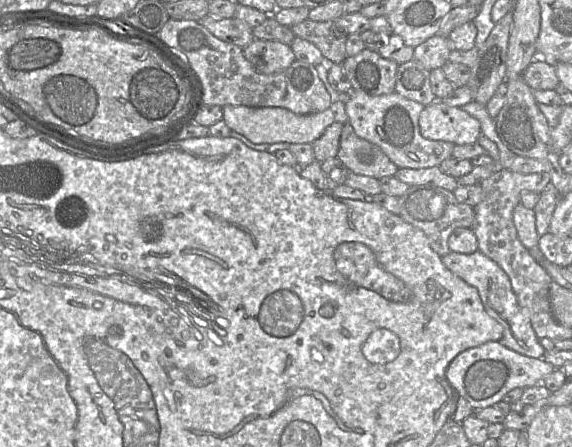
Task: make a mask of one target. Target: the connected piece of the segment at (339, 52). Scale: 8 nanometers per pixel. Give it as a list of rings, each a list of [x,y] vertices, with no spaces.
[[[308,18],[290,27],[292,33],[315,45],[323,57],[334,64],[342,64],[347,58],[347,34],[334,21],[311,21]]]

